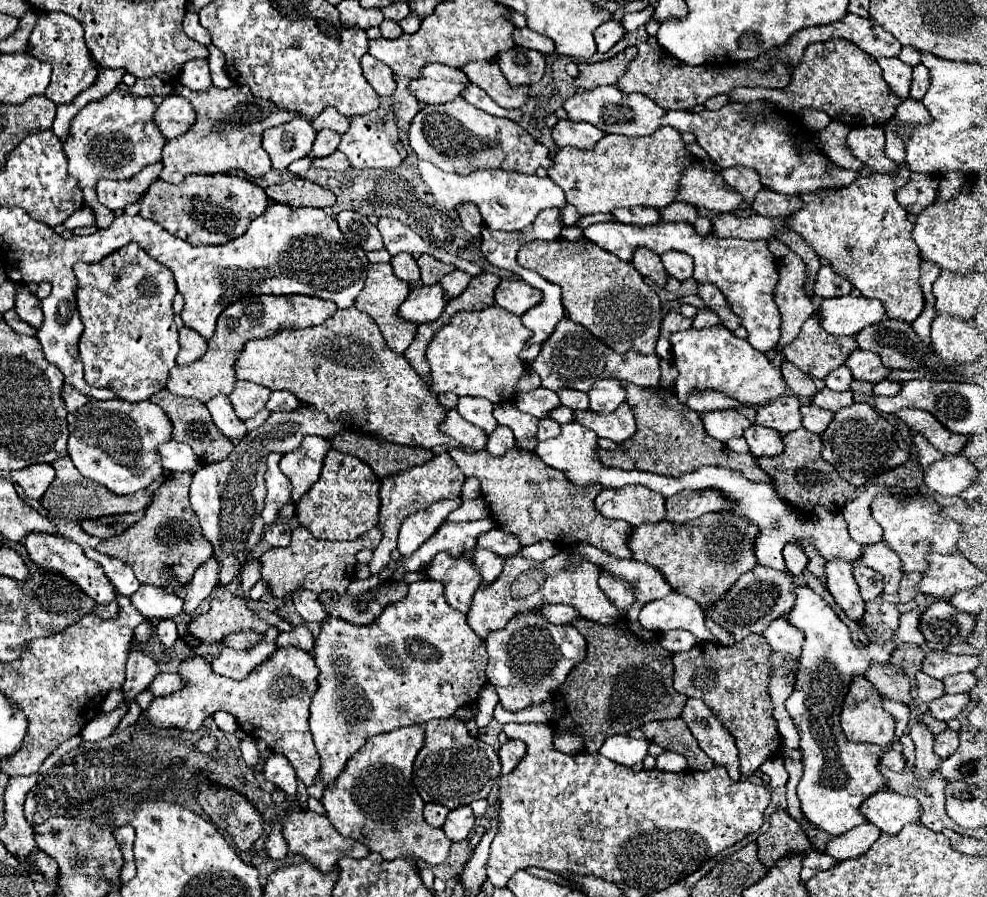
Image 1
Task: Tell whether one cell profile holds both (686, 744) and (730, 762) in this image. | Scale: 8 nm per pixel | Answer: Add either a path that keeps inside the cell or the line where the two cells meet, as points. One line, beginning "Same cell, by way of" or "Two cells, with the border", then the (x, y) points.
Two cells, with the border (681, 717), (687, 723), (691, 734), (697, 739), (701, 750), (716, 765)

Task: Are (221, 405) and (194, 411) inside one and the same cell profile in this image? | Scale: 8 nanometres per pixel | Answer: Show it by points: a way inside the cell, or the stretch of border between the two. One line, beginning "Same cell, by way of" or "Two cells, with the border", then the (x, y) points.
Two cells, with the border (205, 403), (205, 406), (207, 406), (211, 413), (215, 426), (227, 438), (232, 440)

